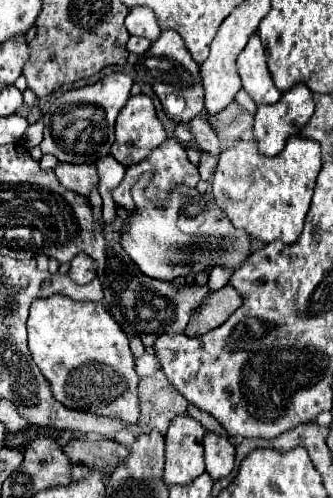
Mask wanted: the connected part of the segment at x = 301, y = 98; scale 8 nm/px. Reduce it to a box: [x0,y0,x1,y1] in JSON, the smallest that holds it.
[255,82,315,156]

